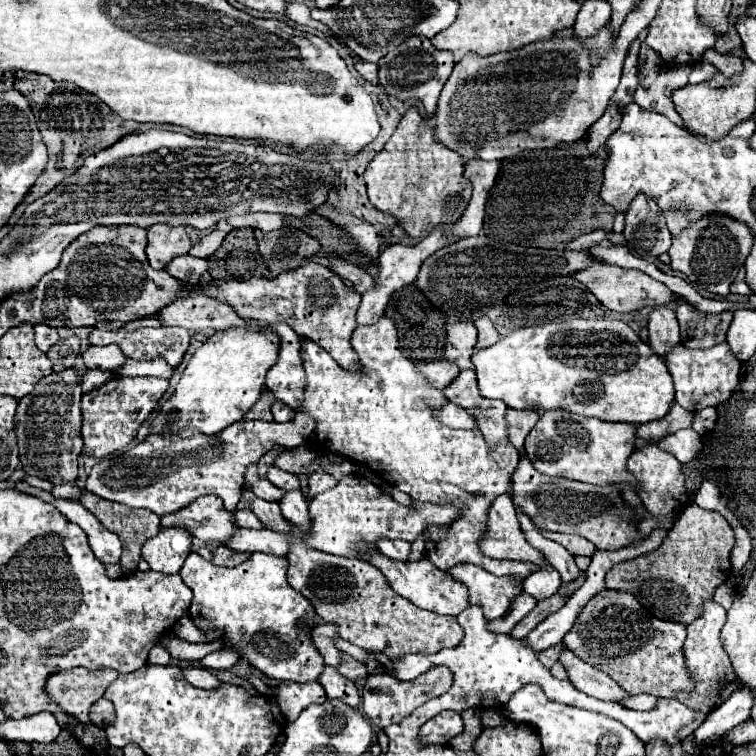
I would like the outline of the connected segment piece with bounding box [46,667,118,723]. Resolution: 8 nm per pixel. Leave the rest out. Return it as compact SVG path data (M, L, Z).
M68 669L50 675L46 683L46 693L58 703L68 715L78 721L88 721L88 709L96 703L106 691L106 687L118 677L114 669Z

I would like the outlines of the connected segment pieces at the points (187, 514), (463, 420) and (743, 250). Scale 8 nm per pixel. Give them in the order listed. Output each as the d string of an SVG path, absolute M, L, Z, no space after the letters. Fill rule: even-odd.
M216 495L200 497L198 501L162 517L162 527L180 527L190 531L194 537L210 543L230 539L238 529L232 521L232 513L224 509L222 499Z
M444 403L438 411L434 411L434 415L446 423L448 427L454 427L454 429L474 429L476 423L474 423L474 417L468 415L466 409L454 405L454 403Z
M708 215L706 219L700 219L698 223L692 223L688 229L684 229L680 237L674 237L668 255L670 267L674 271L684 273L688 283L694 285L696 291L708 291L712 295L728 295L738 269L750 255L750 249L752 237L746 225L724 215Z

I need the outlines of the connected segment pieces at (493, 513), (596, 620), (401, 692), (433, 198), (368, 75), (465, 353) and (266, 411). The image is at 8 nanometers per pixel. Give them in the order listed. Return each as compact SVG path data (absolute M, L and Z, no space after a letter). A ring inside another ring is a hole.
M500 495L494 499L488 511L486 533L480 547L488 557L494 559L518 559L532 563L544 561L542 553L524 539L510 495Z
M604 589L580 611L562 643L576 657L610 675L630 695L648 693L654 697L674 697L678 691L694 685L682 655L684 639L686 625L656 619L630 593Z
M434 667L434 671L428 671L426 675L418 677L414 683L398 683L398 679L386 675L386 673L376 673L376 675L368 675L366 683L364 683L364 715L380 729L402 721L402 717L406 717L410 711L414 711L414 707L426 703L426 699L438 697L442 693L446 693L450 689L452 683L452 675L448 671L448 667Z
M410 107L384 151L366 167L364 179L370 203L378 211L392 215L408 237L424 239L438 225L452 225L462 217L472 195L472 185L462 173L462 157L442 147L442 143L434 139L434 129L426 127L418 109Z
M358 61L358 63L354 63L354 69L356 69L368 83L376 83L376 81L378 81L378 65L376 65L376 63Z
M460 321L460 323L450 323L446 327L446 349L444 357L452 363L456 363L460 369L470 369L472 367L472 353L476 347L476 327L472 321Z
M266 393L258 399L258 403L244 415L244 419L260 419L260 421L272 421L272 413L270 413L270 407L274 403L274 395L272 393Z

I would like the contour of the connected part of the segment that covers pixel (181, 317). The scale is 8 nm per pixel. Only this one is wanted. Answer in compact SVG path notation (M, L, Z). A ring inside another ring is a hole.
M202 293L174 301L170 307L162 309L156 317L162 321L162 325L178 325L192 333L206 329L220 331L232 325L240 327L246 323L254 323L238 317L230 305L210 299Z

